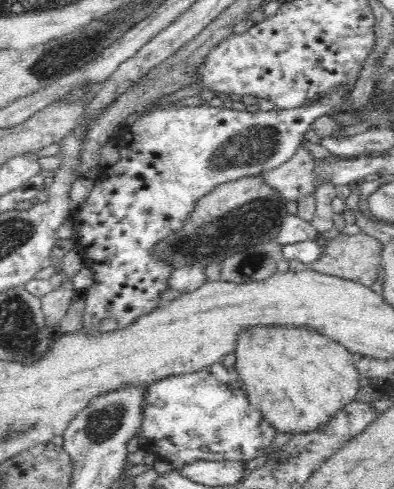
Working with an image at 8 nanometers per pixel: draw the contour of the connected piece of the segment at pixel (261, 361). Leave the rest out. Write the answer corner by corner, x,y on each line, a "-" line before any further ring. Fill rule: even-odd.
245,328
239,334
235,354
236,373
252,407
282,433
295,435
326,427
362,388
348,349
310,328

